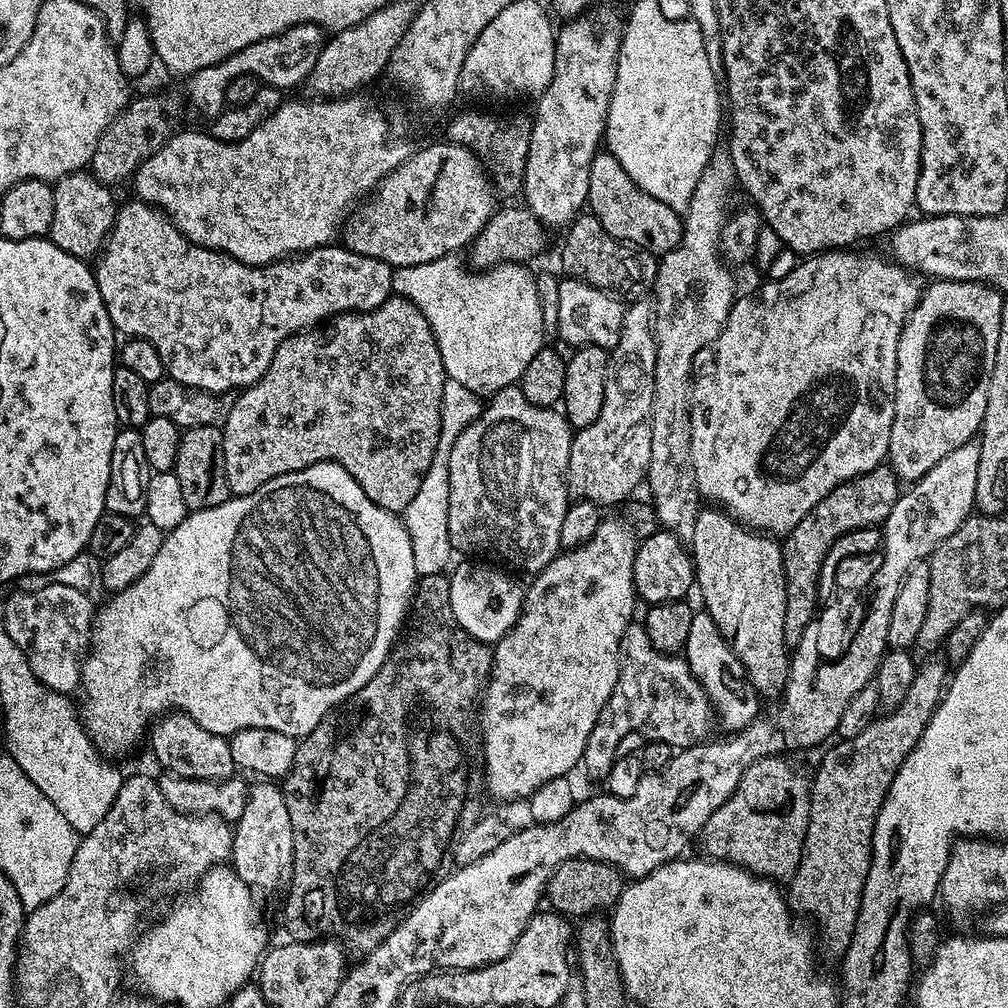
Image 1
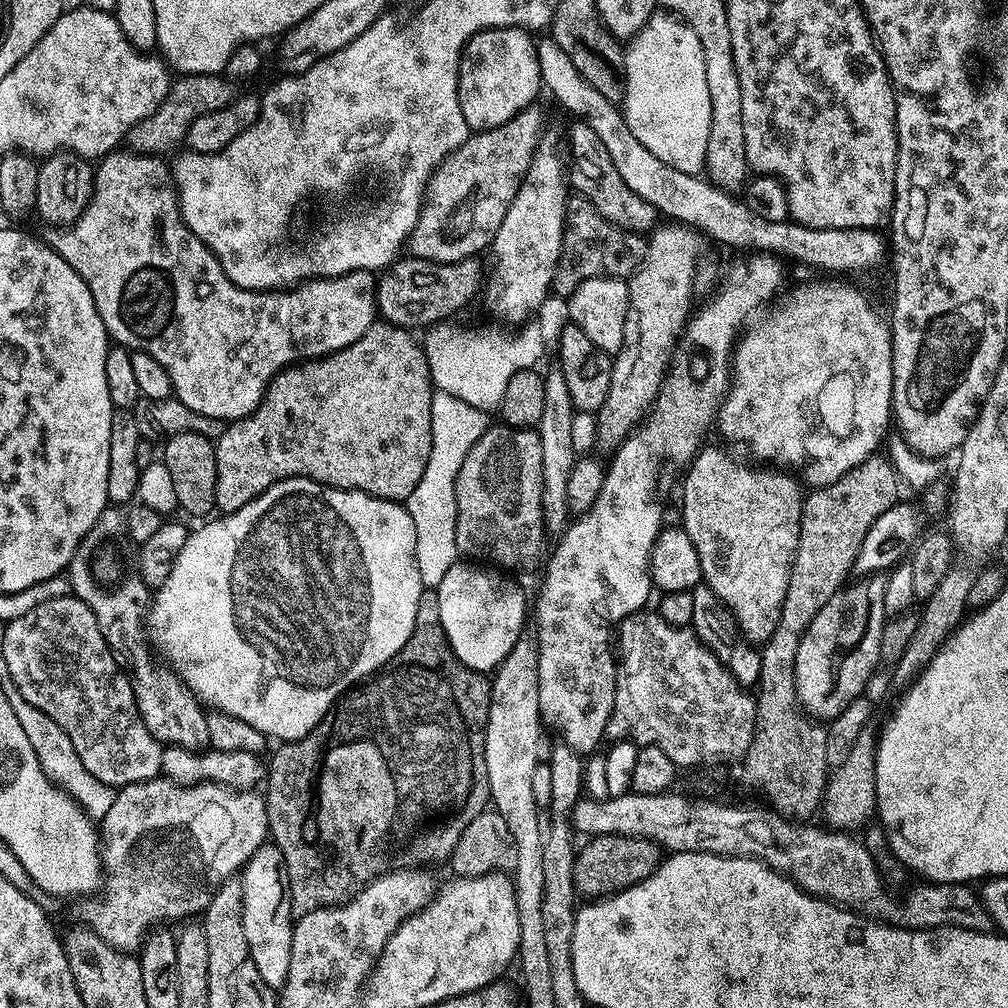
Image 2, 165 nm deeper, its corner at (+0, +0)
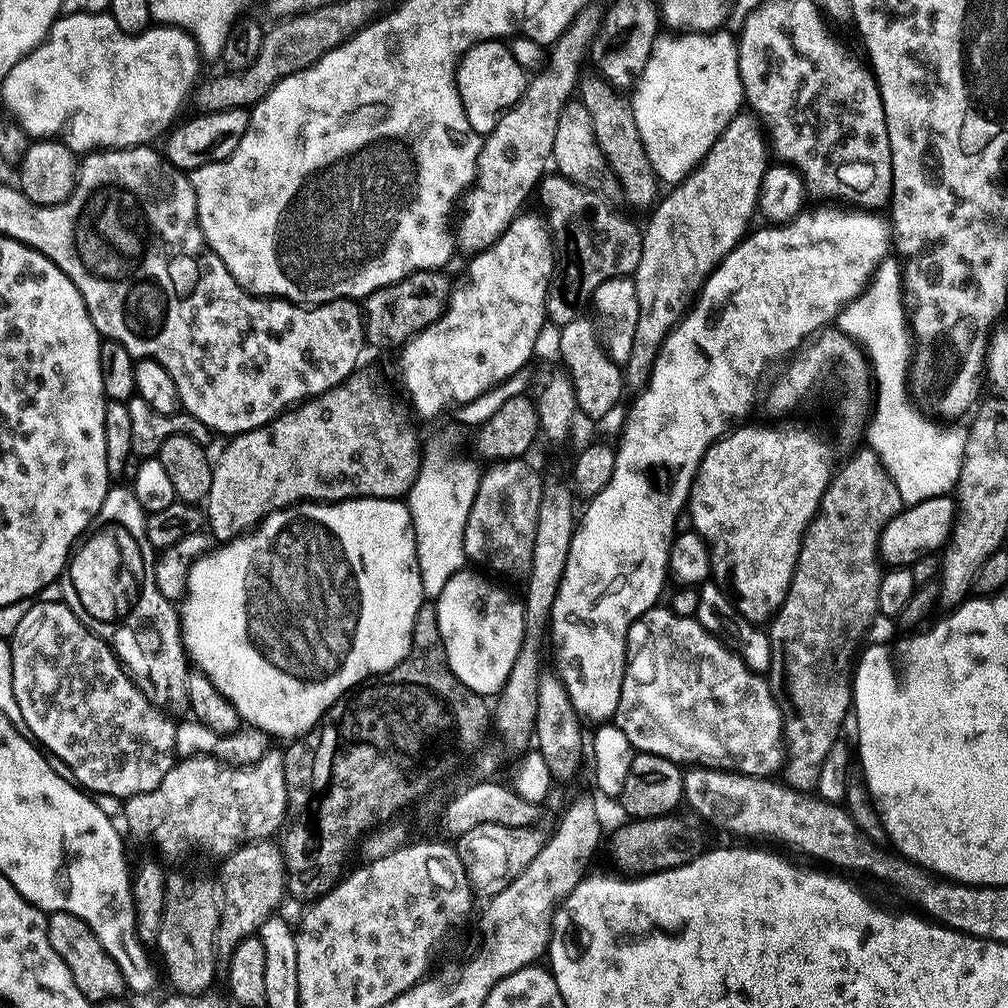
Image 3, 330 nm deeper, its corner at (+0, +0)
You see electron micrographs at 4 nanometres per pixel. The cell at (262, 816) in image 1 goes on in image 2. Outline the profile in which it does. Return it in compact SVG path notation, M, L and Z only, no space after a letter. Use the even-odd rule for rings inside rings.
M264 843L248 859L238 876L242 886L242 926L246 930L248 958L258 966L266 986L280 989L290 970L290 946L294 917L290 902L290 878L284 865L284 855L277 844Z

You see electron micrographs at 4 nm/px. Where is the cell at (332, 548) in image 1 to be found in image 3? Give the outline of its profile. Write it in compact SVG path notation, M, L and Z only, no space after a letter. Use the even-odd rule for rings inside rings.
M365 496L358 500L338 500L329 504L320 504L312 512L313 505L308 502L301 502L292 505L290 508L280 508L276 512L272 512L259 526L249 531L243 536L237 536L235 540L221 543L219 546L213 547L202 558L198 558L190 570L190 578L188 579L188 595L182 601L182 611L180 612L180 630L184 642L185 653L193 665L199 671L205 672L214 682L216 689L232 703L234 710L240 716L241 721L245 725L261 728L268 733L269 737L288 736L287 738L299 738L305 732L311 730L319 720L322 719L328 707L341 696L352 691L358 684L363 684L372 679L374 676L380 676L383 672L389 672L394 666L398 666L398 662L402 662L402 658L406 658L408 651L412 649L412 631L414 630L414 614L418 614L420 607L426 602L424 591L422 590L422 578L420 571L416 565L416 535L412 529L412 519L410 518L410 510L407 503L403 499L395 500L379 500L373 496Z

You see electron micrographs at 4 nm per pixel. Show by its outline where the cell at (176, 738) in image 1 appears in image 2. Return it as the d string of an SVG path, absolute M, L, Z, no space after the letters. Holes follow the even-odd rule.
M116 506L105 508L100 521L82 538L66 569L72 584L71 595L86 602L94 618L98 618L108 649L121 669L126 670L146 730L150 730L161 745L200 753L209 747L208 717L196 696L171 671L162 672L152 665L153 653L146 643L145 620L150 607L150 589L142 582L139 567L135 563L128 564L128 548L130 541L124 528L124 512Z

